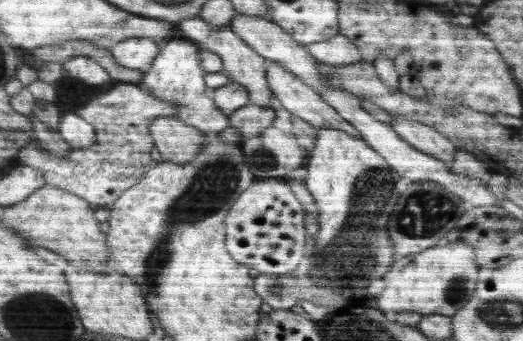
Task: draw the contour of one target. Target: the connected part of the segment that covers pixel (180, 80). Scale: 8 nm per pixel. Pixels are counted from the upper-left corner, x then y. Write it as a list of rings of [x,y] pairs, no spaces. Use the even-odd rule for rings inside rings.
[[[180,35],[171,37],[161,43],[159,54],[152,61],[152,67],[144,73],[142,85],[150,95],[162,99],[176,107],[174,116],[184,125],[196,127],[201,132],[221,132],[230,125],[230,117],[214,105],[204,81],[205,71],[198,59],[200,49],[190,40]]]

